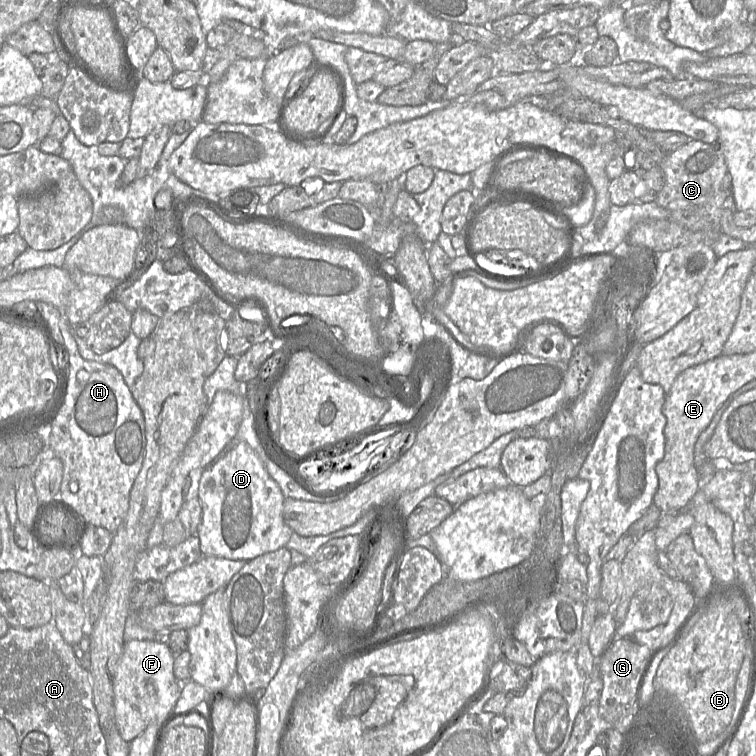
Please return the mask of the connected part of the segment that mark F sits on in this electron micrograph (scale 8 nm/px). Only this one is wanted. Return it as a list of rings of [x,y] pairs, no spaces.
[[[132,640],[124,644],[121,658],[115,669],[113,678],[114,710],[116,727],[126,742],[130,743],[153,723],[162,720],[174,710],[185,683],[179,682],[174,675],[174,653],[167,643],[156,640]]]

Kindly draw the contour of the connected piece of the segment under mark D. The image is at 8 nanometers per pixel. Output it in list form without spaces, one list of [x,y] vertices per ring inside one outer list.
[[[239,442],[202,471],[198,485],[202,519],[197,537],[203,556],[249,561],[285,547],[292,529],[283,519],[285,497],[256,452]]]

